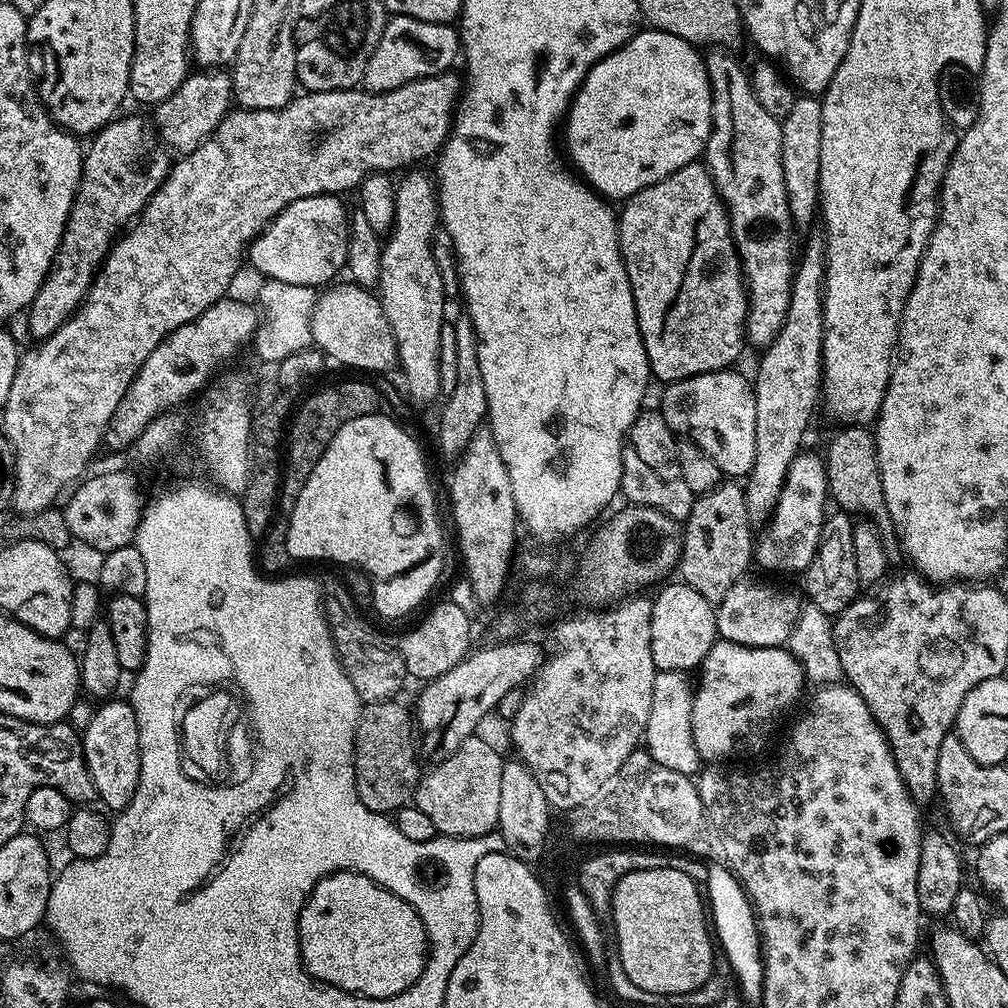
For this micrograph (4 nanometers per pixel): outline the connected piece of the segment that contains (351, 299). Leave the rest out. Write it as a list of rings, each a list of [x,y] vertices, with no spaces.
[[[355,282],[347,283],[337,283],[319,293],[312,318],[312,344],[329,361],[337,360],[348,368],[361,368],[364,372],[384,372],[397,363],[396,339],[380,305],[379,295]]]

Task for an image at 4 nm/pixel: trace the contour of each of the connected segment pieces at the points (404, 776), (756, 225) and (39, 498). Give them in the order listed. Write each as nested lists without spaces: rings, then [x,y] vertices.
[[[391,699],[364,704],[356,727],[356,789],[358,798],[371,812],[395,813],[396,809],[405,807],[415,797],[416,788],[420,785],[422,767],[418,755],[418,736],[414,731],[414,716],[409,709],[407,712],[396,703],[400,702]]]
[[[719,46],[707,53],[708,77],[712,87],[712,133],[706,149],[706,167],[720,192],[720,199],[728,210],[732,227],[732,240],[740,255],[740,267],[744,270],[744,283],[748,289],[748,322],[746,340],[757,350],[763,350],[774,342],[786,322],[790,310],[792,276],[798,263],[798,229],[793,224],[790,202],[787,201],[786,181],[783,178],[781,121],[758,102],[752,89],[749,73],[732,57],[733,53]]]
[[[452,70],[440,72],[436,76],[427,76],[421,80],[403,84],[389,92],[369,92],[361,90],[359,87],[343,88],[341,92],[300,94],[304,96],[297,95],[286,106],[274,110],[237,107],[235,110],[229,111],[224,121],[214,130],[212,137],[201,148],[194,150],[188,156],[180,156],[177,159],[177,164],[175,161],[169,167],[168,177],[162,182],[160,189],[148,199],[144,211],[131,225],[132,232],[125,231],[113,243],[112,251],[104,257],[104,262],[96,273],[92,287],[88,289],[88,297],[84,299],[84,303],[76,309],[75,314],[61,328],[54,330],[54,334],[43,337],[37,343],[40,344],[37,348],[32,348],[29,352],[27,349],[20,357],[20,365],[16,367],[14,374],[14,386],[10,386],[10,398],[6,398],[6,406],[2,411],[2,417],[4,417],[2,435],[10,442],[14,453],[16,485],[12,491],[11,507],[16,508],[17,513],[25,516],[53,507],[57,503],[56,499],[60,495],[63,497],[66,490],[71,489],[89,471],[89,469],[87,470],[88,463],[95,458],[96,451],[102,448],[104,435],[110,426],[114,410],[118,410],[118,402],[122,402],[122,398],[126,394],[130,382],[134,382],[142,362],[146,362],[146,358],[150,358],[150,354],[154,354],[156,347],[174,330],[178,330],[178,326],[186,326],[186,322],[198,318],[207,308],[214,306],[214,302],[225,299],[227,292],[224,291],[231,286],[232,279],[236,276],[236,267],[239,266],[240,260],[242,264],[245,259],[248,245],[272,223],[279,212],[286,210],[286,206],[311,196],[345,194],[344,192],[350,191],[351,188],[352,191],[359,189],[360,183],[376,172],[396,174],[399,168],[408,170],[419,165],[416,163],[426,159],[427,156],[435,157],[444,147],[444,143],[448,141],[454,123],[454,109],[462,95],[461,77],[459,80],[454,73],[455,71]]]

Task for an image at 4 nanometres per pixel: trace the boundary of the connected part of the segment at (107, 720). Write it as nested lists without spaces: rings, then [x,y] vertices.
[[[109,698],[103,701],[97,707],[100,709],[89,718],[88,725],[82,728],[84,761],[96,787],[99,803],[104,803],[105,809],[113,808],[116,814],[123,812],[130,798],[134,798],[140,773],[138,718],[134,718],[131,703],[127,699],[120,699]]]

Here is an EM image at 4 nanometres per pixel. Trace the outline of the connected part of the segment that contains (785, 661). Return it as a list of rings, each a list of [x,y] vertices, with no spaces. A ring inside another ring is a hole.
[[[721,638],[717,639],[710,654],[706,654],[698,675],[700,681],[696,680],[694,684],[692,724],[694,746],[699,752],[699,759],[704,762],[727,761],[724,759],[734,755],[739,748],[758,743],[771,730],[772,723],[799,702],[806,687],[803,667],[787,647],[755,648],[736,645]]]

